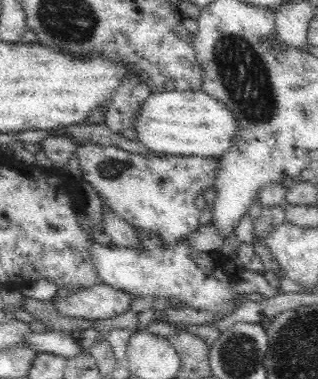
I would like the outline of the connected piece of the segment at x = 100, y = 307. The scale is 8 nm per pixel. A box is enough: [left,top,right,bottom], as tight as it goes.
[49,282,133,320]

